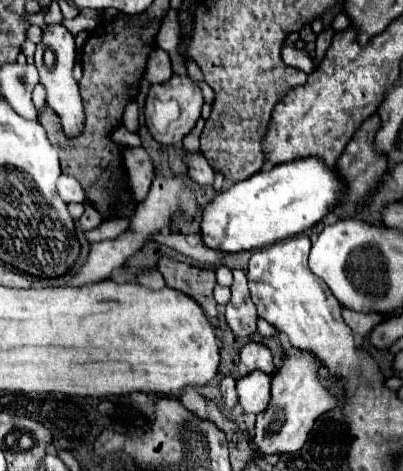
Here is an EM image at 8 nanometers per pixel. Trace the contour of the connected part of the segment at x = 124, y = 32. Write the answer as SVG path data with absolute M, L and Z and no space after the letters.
M121 19L101 21L97 29L91 31L83 47L83 77L79 81L85 105L85 127L77 137L67 137L63 133L61 121L49 105L37 113L39 123L47 129L51 143L59 151L63 173L75 177L81 183L85 199L99 211L103 219L131 219L137 207L135 195L127 183L127 171L123 167L123 149L127 145L115 143L111 135L121 127L123 111L137 95L157 31L159 21L155 21L151 27L135 27Z

